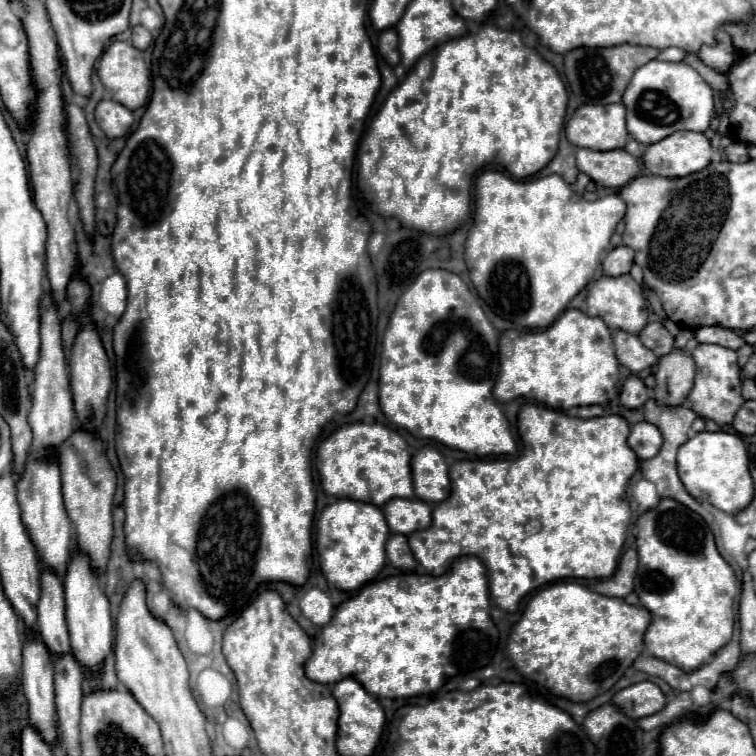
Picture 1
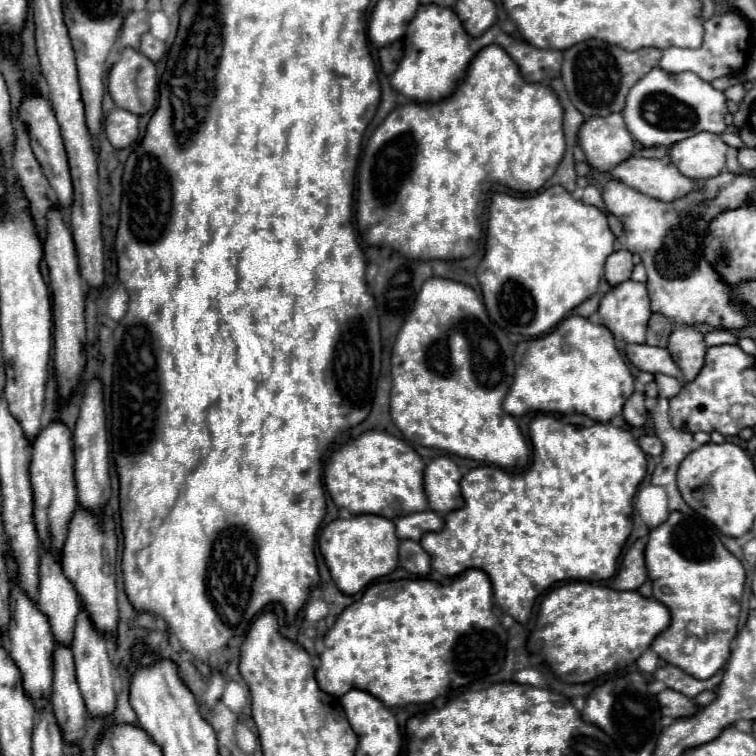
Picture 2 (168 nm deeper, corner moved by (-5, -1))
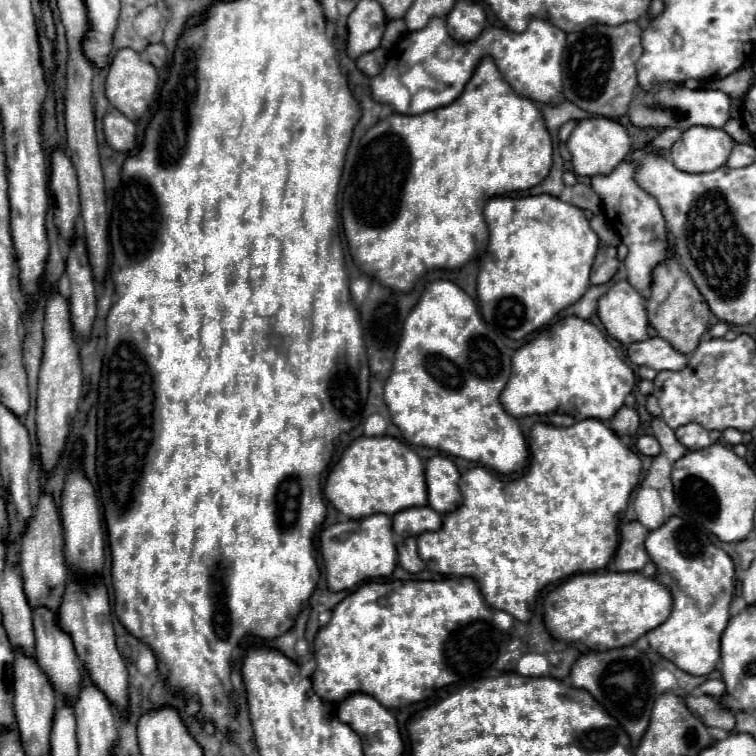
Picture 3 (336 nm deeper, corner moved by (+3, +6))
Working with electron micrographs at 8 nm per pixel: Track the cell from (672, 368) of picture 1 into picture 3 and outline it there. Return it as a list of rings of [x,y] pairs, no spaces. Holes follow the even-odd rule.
[[[675,256],[659,264],[659,268],[655,268],[653,272],[651,294],[647,300],[647,316],[649,324],[657,330],[657,334],[681,354],[691,354],[707,334],[711,310],[707,308],[707,302],[703,300],[691,276],[687,276],[687,272],[681,268]]]

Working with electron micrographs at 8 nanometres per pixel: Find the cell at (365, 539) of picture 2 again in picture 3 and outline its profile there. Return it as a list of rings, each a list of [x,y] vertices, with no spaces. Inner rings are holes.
[[[371,514],[361,520],[331,524],[319,534],[319,544],[327,570],[327,586],[331,592],[349,590],[367,578],[387,578],[397,564],[391,516],[387,514]]]

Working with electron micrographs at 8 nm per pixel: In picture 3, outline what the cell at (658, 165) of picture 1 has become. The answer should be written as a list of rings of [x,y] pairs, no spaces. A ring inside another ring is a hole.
[[[695,126],[681,134],[669,156],[683,172],[711,172],[727,162],[733,146],[731,136],[721,128]]]

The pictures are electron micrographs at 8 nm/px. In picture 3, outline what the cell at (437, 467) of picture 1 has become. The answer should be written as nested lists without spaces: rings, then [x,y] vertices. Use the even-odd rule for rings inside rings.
[[[441,454],[429,458],[425,466],[425,478],[429,506],[435,508],[435,512],[447,514],[461,504],[461,494],[457,486],[459,472],[451,458]]]

